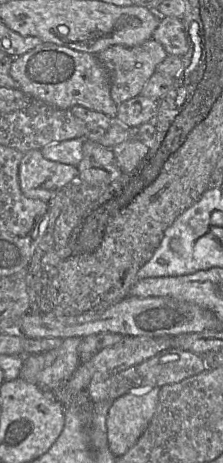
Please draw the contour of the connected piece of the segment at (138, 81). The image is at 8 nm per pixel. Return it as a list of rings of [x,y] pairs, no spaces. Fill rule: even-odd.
[[[153,38],[133,47],[113,45],[96,55],[108,72],[111,84],[110,94],[117,105],[138,96],[145,84],[156,72],[157,66],[167,56],[164,47]]]

